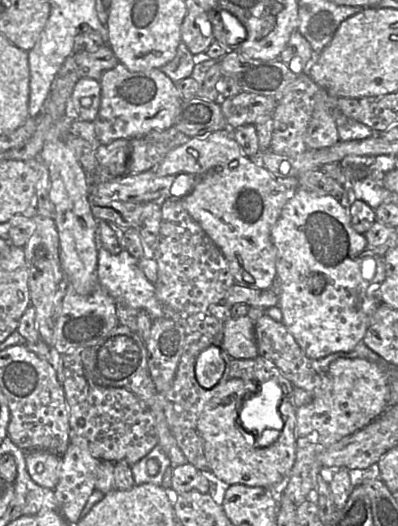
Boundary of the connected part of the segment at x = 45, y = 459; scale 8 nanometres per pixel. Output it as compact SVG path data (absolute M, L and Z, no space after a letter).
M25 451L25 461L31 479L41 487L54 490L61 469L61 457L47 451Z

